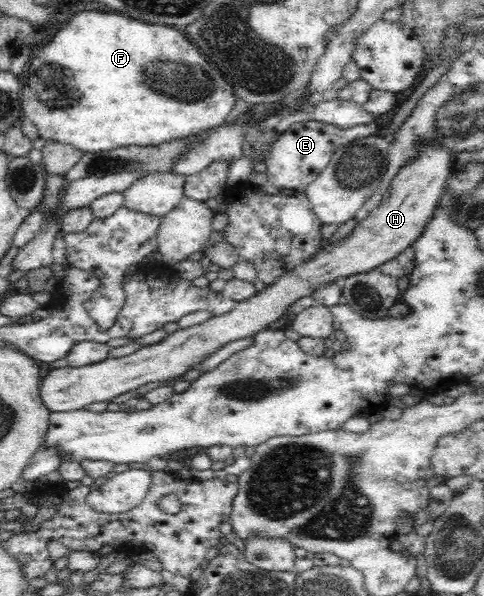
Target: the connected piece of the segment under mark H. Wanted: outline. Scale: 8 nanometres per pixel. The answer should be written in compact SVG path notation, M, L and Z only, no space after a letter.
M423 143L418 146L418 157L406 162L392 180L382 202L361 220L351 232L338 242L323 247L308 261L300 263L295 269L275 280L265 289L246 300L239 301L235 307L220 316L212 315L208 320L177 329L168 333L157 343L144 345L139 350L119 358L106 358L102 362L80 366L70 365L53 368L47 376L40 379L39 396L50 412L66 412L84 409L93 402L110 401L121 394L138 389L156 380L172 380L190 370L190 366L202 362L208 354L220 348L224 342L238 338L255 336L256 332L266 329L268 324L280 319L290 304L298 298L311 294L324 284L342 280L344 276L368 272L395 258L422 235L424 226L432 218L436 204L443 194L445 183L453 170L454 152L436 143Z

